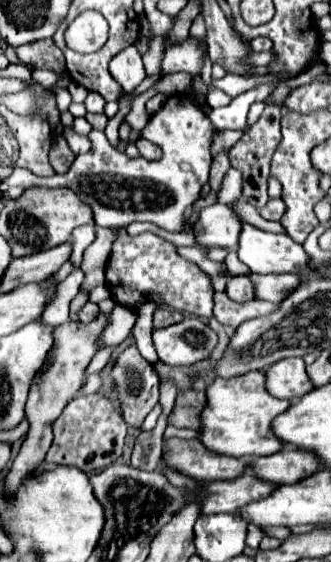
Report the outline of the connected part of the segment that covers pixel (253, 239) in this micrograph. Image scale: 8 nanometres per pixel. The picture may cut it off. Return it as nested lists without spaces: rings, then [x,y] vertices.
[[[249,223],[241,225],[237,255],[249,269],[257,269],[257,273],[259,267],[267,267],[269,273],[297,273],[309,261],[303,247],[287,235],[267,233]]]

